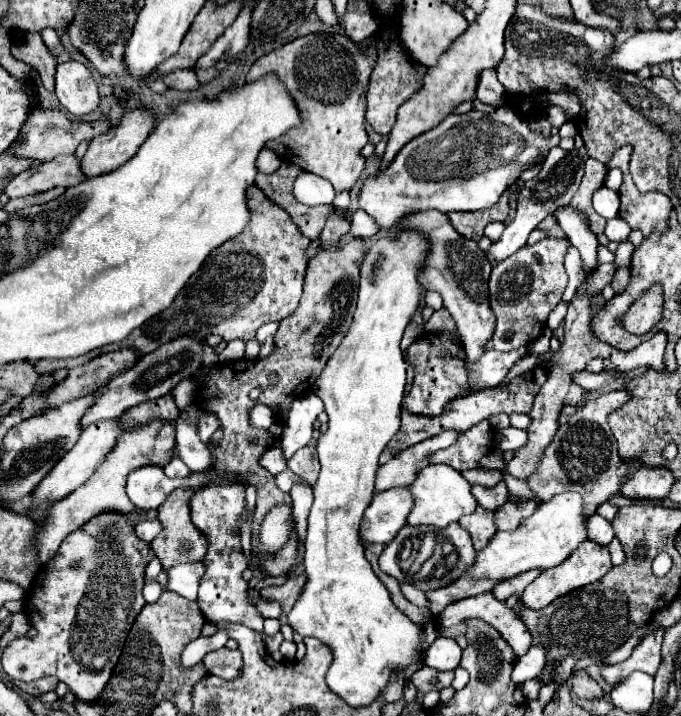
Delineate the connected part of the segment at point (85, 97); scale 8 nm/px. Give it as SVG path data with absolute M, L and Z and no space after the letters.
M68 60L58 66L56 96L60 104L78 118L94 112L100 104L98 84L90 70L78 60Z

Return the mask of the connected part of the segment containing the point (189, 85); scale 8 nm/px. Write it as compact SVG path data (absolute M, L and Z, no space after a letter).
M176 70L170 76L164 76L162 80L166 86L172 86L176 90L196 90L200 86L200 82L192 70Z

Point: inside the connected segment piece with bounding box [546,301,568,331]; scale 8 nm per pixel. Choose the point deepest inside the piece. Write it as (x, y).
(556, 317)

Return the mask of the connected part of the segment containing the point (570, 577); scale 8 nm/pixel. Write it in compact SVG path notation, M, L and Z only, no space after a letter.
M586 540L584 544L580 544L580 548L576 548L576 552L572 552L572 556L568 556L568 560L564 560L564 564L558 564L556 568L542 570L540 576L534 582L530 582L526 586L526 590L522 592L520 604L526 608L532 608L532 610L546 608L556 598L560 598L560 596L564 596L564 594L568 594L580 586L586 586L586 584L600 580L610 568L612 568L612 562L610 562L608 548L602 544L596 544L592 540Z

